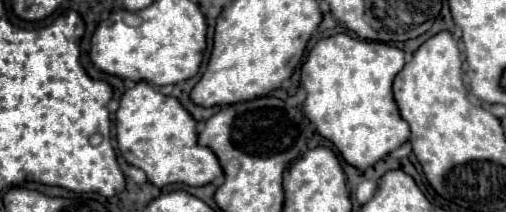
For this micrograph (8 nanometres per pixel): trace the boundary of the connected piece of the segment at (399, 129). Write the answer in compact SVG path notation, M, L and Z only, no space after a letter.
M341 33L321 39L309 53L307 63L303 63L301 67L301 85L307 91L307 99L303 103L305 115L315 125L317 133L333 141L343 159L357 169L371 167L409 139L409 123L401 117L393 99L393 79L403 69L403 65L405 53L399 47L375 41L367 43Z

